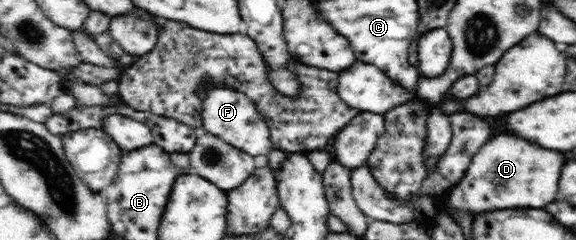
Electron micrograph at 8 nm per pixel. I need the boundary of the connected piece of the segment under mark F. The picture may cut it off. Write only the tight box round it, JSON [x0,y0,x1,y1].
[201,87,274,156]

